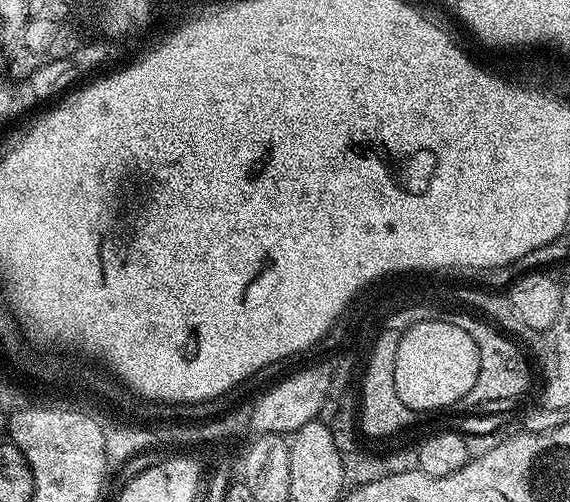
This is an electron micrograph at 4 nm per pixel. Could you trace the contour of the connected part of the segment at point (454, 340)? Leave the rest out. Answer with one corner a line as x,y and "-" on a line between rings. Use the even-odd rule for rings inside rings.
419,322
402,334
395,350
395,390
399,390
399,398
403,398
406,406
418,413
435,408
449,408
452,404
460,405
462,398
475,385
475,378
479,378
479,370
480,350
469,329
460,329
451,322

